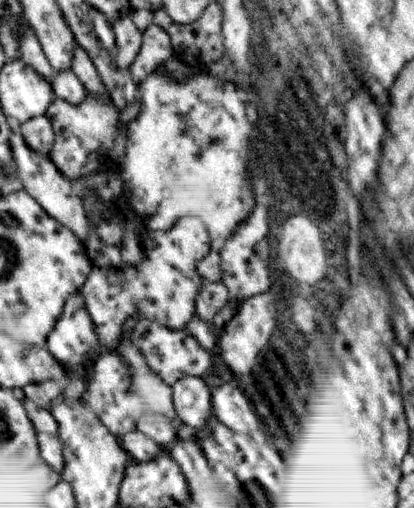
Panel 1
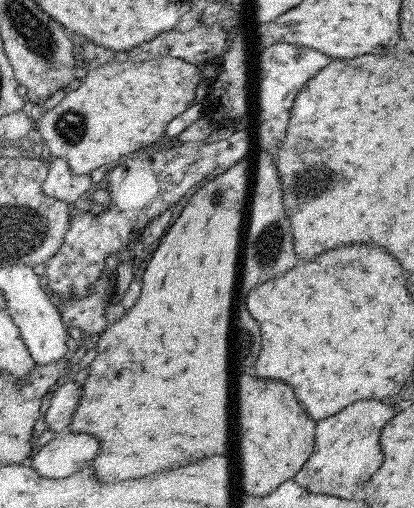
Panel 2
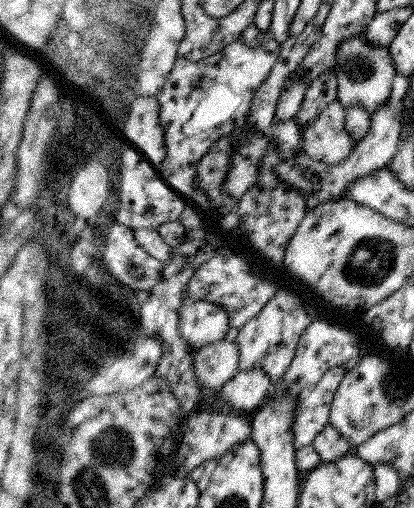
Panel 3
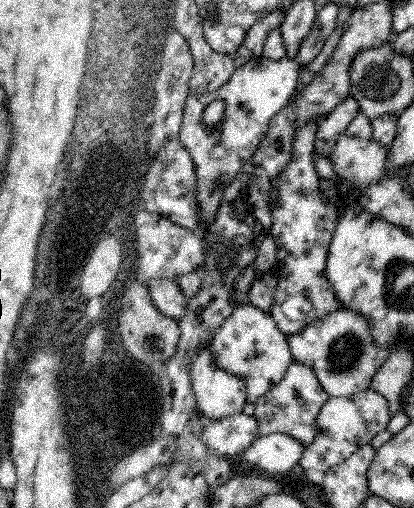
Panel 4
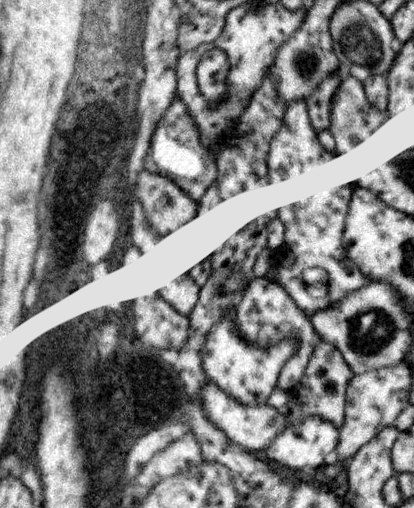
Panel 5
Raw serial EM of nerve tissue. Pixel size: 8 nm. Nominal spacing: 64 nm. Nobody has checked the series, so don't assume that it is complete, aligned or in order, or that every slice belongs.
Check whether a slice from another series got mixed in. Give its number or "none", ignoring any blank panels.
2

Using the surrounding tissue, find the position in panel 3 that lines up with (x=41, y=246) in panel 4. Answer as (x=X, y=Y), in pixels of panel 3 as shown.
(x=28, y=148)

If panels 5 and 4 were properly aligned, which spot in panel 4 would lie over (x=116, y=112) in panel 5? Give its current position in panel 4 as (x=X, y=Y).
(x=120, y=157)

